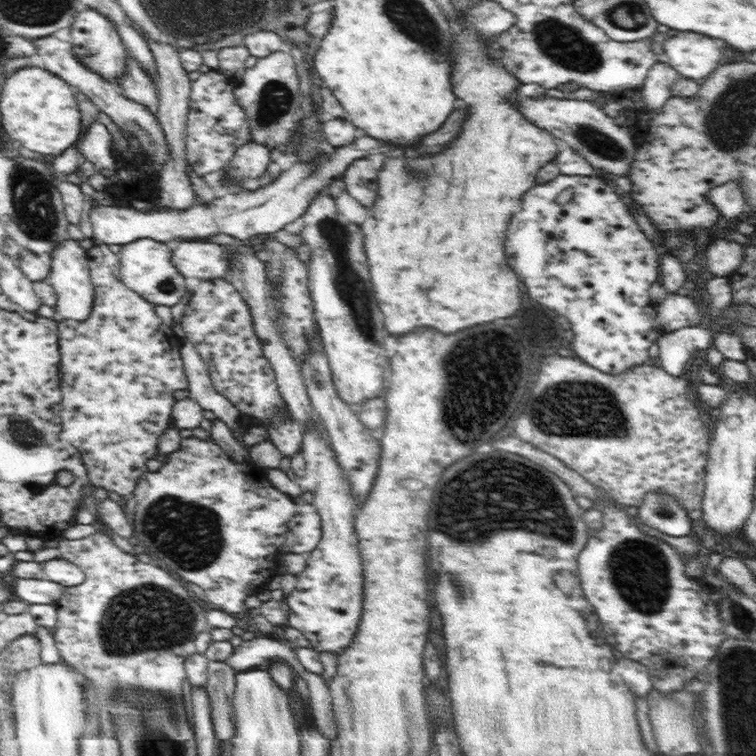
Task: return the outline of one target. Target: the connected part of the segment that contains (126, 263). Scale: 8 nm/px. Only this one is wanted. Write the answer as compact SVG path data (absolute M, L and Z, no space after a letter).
M138 239L123 244L117 255L121 263L121 282L153 305L173 307L188 290L186 278L172 266L171 250L171 244L152 239Z

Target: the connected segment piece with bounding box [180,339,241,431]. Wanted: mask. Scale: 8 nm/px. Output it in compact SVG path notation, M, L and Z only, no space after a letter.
M187 339L182 341L180 354L192 399L203 410L211 410L218 419L226 423L233 431L237 431L240 428L240 409L216 391L206 363Z

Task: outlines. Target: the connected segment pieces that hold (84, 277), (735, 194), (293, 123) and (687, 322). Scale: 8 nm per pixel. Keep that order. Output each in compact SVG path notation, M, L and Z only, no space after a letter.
M74 238L64 240L51 255L51 268L46 281L50 283L56 291L55 313L51 319L60 320L86 320L92 312L94 306L95 288L89 273L87 250L94 246L90 238L75 241Z
M738 180L726 182L720 188L712 190L712 196L708 196L714 205L718 206L718 212L726 219L738 220L748 210L746 199Z
M283 51L271 52L268 53L268 56L259 58L256 61L256 64L251 68L247 68L239 79L227 77L218 70L210 70L207 73L202 73L198 79L191 81L191 94L186 124L186 157L188 158L188 164L202 177L205 174L208 174L208 172L214 172L220 170L220 168L224 169L229 162L232 161L232 158L236 154L236 150L238 150L240 146L244 146L244 143L248 143L251 140L258 144L263 144L263 146L266 146L269 150L276 149L279 144L287 146L296 133L295 129L298 127L299 117L301 116L301 104L304 99L305 97L300 93L300 79L298 79L298 74L296 73L294 58L290 53Z
M668 293L665 299L656 304L656 316L663 334L674 332L679 328L701 323L705 313L688 296Z

